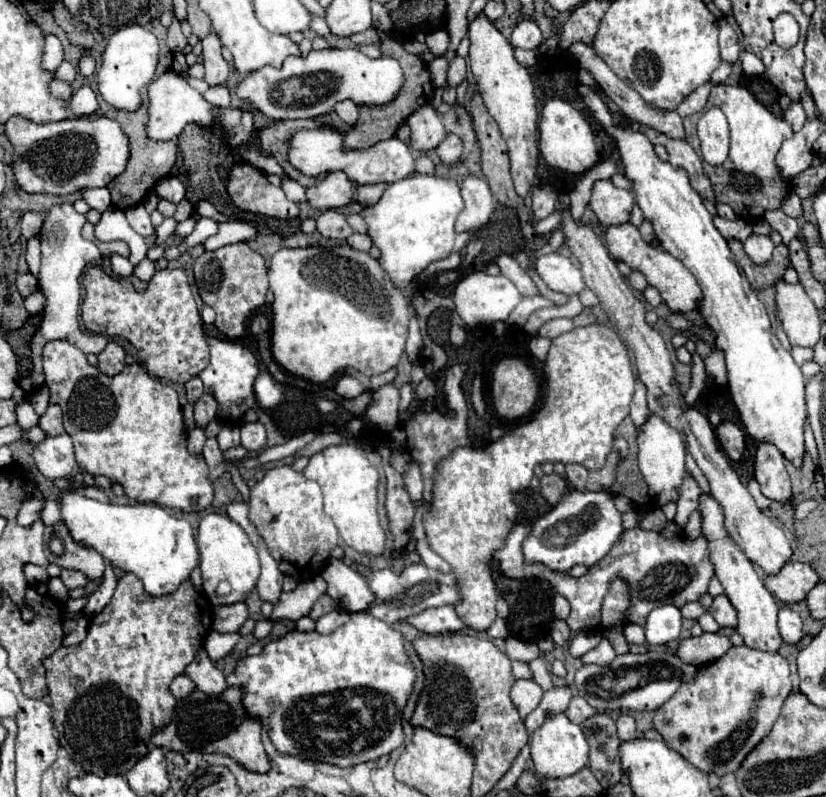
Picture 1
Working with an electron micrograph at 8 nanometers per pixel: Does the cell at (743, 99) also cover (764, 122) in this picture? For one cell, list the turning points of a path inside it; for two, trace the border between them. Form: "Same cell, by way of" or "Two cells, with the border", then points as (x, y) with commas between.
Same cell, by way of (754, 111)

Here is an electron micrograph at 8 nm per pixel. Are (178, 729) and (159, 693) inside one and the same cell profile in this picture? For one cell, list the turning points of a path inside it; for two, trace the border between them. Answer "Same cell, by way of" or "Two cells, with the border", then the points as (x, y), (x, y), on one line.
Two cells, with the border (152, 746), (151, 738), (154, 731), (167, 727), (170, 724), (177, 700)

